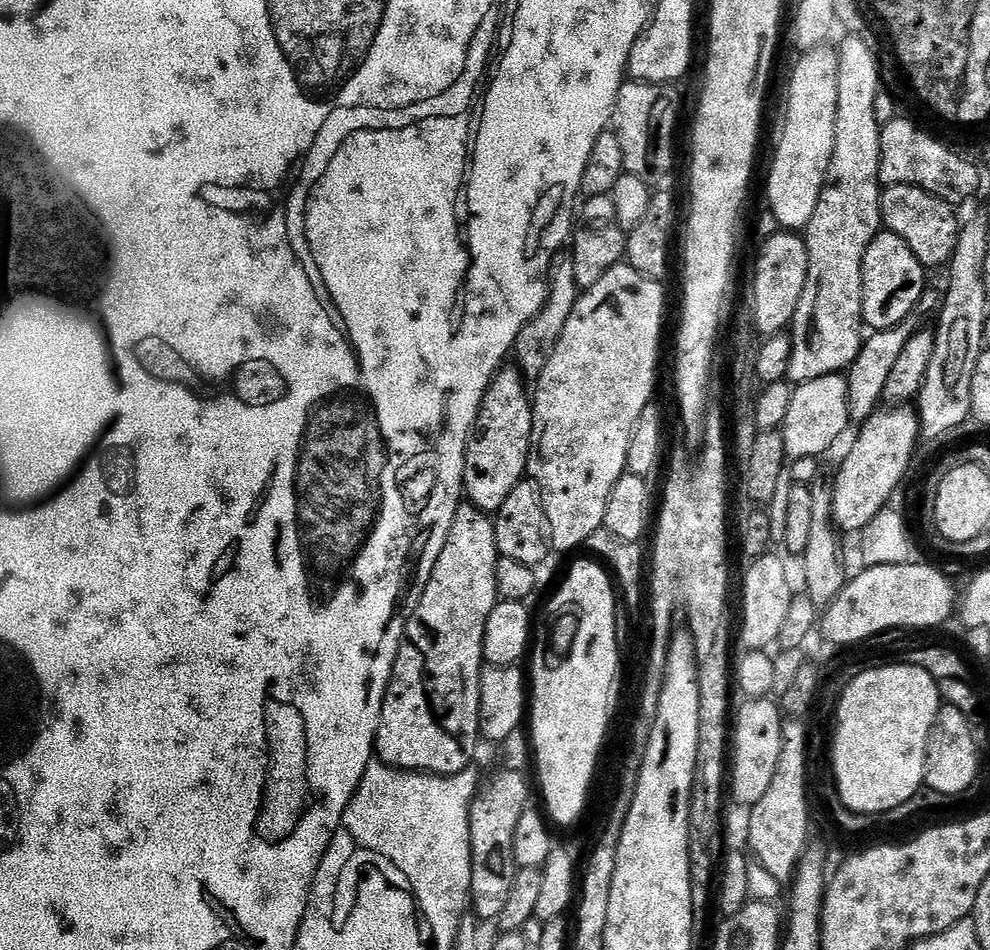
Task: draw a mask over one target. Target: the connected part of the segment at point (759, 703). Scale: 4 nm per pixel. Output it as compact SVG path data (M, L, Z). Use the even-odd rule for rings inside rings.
M775 699L752 700L734 716L734 731L730 736L730 796L740 804L758 803L774 779L783 748L783 728L780 708Z

